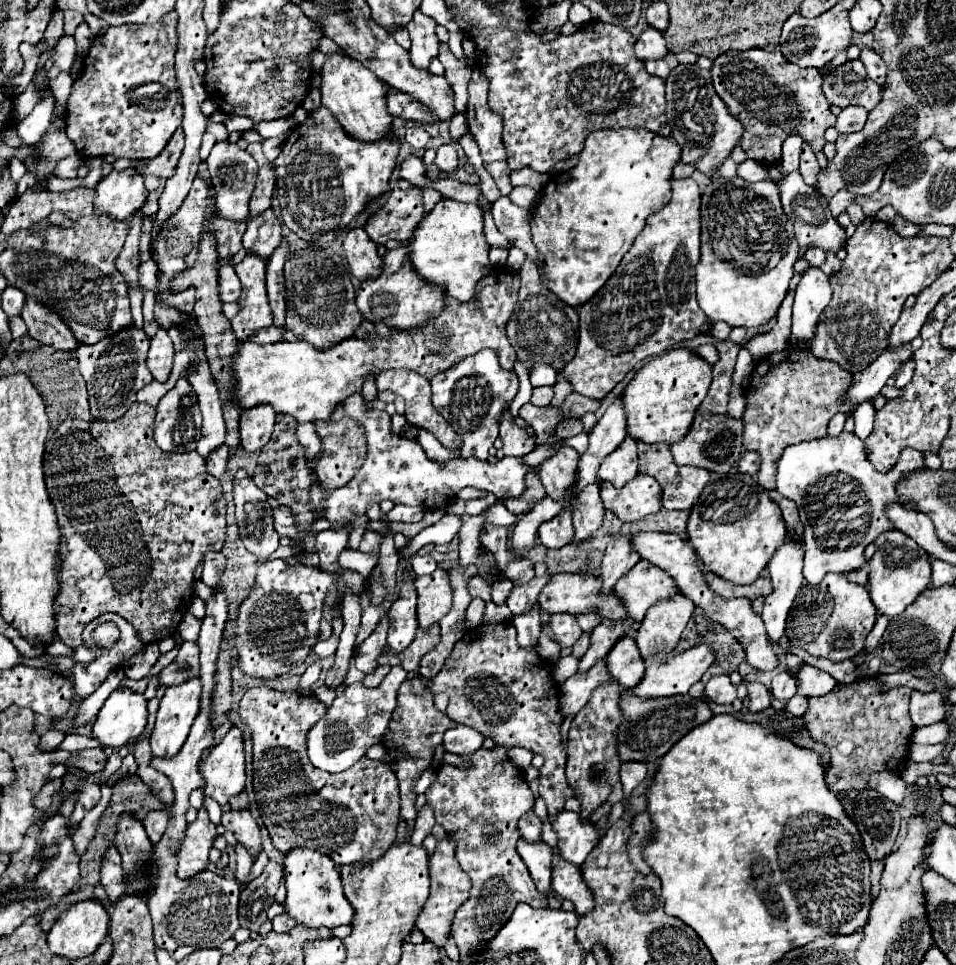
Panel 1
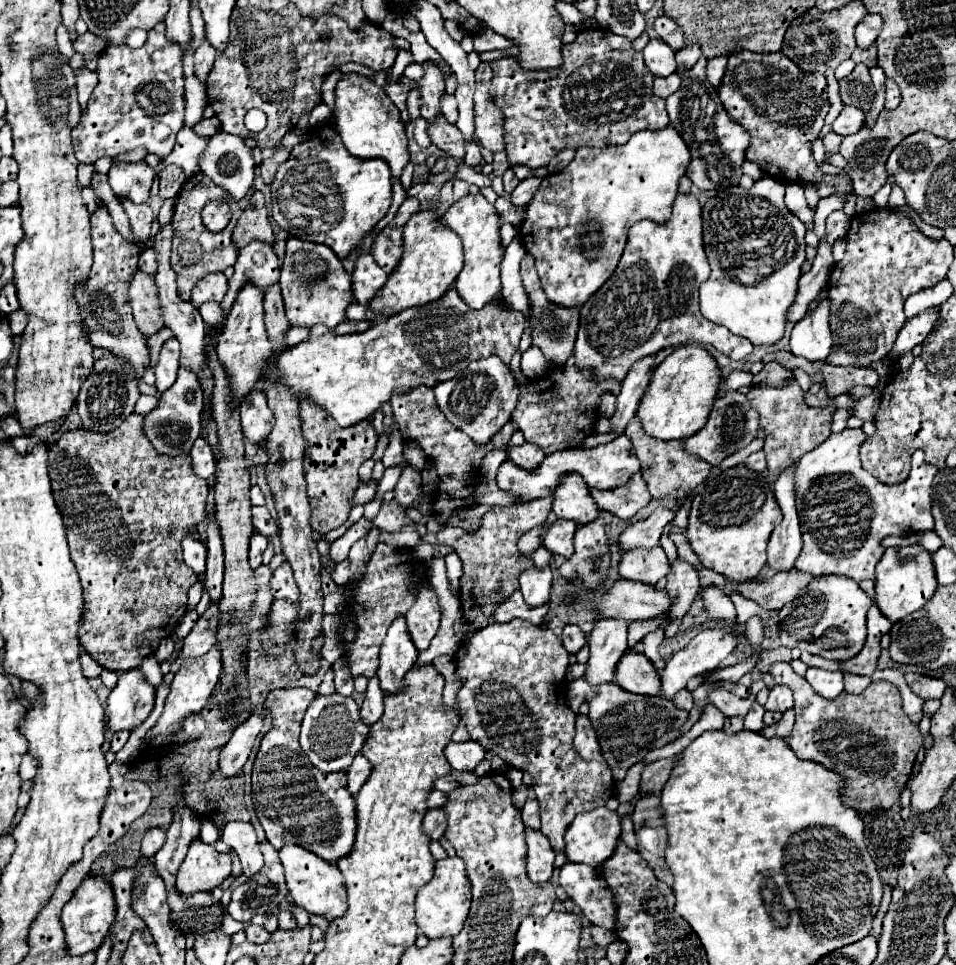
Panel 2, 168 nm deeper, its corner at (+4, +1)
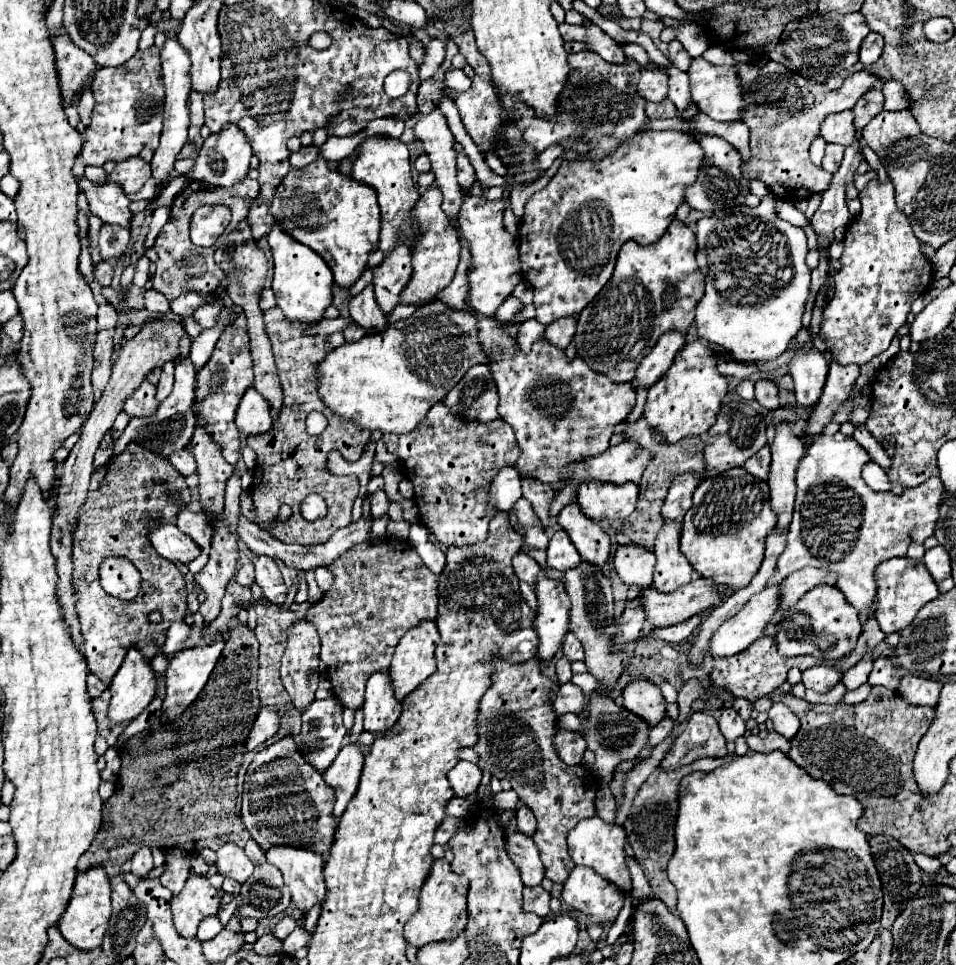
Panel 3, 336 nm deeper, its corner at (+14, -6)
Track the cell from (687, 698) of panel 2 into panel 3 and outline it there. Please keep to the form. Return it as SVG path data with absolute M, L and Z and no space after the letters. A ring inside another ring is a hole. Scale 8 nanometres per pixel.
M664 717L656 727L650 729L650 735L648 735L648 747L656 747L674 727L674 721L670 721L668 717Z

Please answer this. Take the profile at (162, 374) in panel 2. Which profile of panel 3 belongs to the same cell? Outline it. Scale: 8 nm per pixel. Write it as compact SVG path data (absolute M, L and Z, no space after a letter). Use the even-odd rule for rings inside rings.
M166 362L166 365L161 368L161 373L162 377L160 377L160 383L158 383L158 393L156 393L158 401L164 401L172 393L172 385L174 385L174 362Z

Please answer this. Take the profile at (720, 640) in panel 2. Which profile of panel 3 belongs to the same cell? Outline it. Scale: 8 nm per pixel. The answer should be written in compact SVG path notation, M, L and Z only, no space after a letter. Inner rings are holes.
M768 585L756 593L730 621L726 621L712 637L712 657L730 657L744 651L764 635L766 625L776 617L780 605L780 585Z

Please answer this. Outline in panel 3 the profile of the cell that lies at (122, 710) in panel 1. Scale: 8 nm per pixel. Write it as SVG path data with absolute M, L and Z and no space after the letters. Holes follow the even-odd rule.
M130 647L108 689L112 693L108 717L114 723L136 719L156 695L156 675L150 659L146 659L136 647Z

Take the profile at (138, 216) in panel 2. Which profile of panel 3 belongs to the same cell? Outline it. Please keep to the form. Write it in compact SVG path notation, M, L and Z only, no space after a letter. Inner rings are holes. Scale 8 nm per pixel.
M80 177L78 187L86 195L92 215L100 217L102 223L130 227L130 217L132 217L128 209L130 201L120 189L120 185L116 185L114 181L92 183L86 177Z

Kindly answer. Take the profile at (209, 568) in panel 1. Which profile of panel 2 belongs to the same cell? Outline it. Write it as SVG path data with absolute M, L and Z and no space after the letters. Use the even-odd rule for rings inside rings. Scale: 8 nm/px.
M190 536L184 538L182 542L182 550L184 550L184 562L200 576L206 572L206 556L208 550L204 546L204 542L194 542Z

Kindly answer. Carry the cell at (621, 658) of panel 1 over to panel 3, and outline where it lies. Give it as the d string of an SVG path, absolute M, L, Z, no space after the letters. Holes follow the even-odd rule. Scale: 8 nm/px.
M632 681L622 693L622 701L630 713L644 719L650 727L656 727L666 717L666 701L652 681Z

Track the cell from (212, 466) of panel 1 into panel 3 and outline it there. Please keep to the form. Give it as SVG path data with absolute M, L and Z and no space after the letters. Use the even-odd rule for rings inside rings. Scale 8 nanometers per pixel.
M180 449L180 451L176 451L176 453L170 453L166 459L168 459L168 461L172 463L172 467L174 467L176 471L180 471L184 477L196 473L194 455L192 455L188 449Z

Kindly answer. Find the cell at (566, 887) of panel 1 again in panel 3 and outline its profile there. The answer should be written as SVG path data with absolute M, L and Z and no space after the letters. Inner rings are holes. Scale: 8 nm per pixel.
M574 867L572 877L568 877L562 891L562 899L570 907L586 915L598 917L606 923L612 923L620 913L624 901L622 895L624 893L620 893L616 885L604 881L594 869L588 867Z

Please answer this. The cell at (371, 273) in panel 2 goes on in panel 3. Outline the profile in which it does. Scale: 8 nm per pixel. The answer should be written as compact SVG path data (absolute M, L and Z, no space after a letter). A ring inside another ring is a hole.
M368 285L360 295L350 299L350 317L366 331L366 333L382 333L388 327L388 319L380 313L380 307L374 299L374 287Z

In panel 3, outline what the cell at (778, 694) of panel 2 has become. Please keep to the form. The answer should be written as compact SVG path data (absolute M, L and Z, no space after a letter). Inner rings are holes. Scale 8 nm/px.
M774 703L768 711L768 717L774 723L774 731L786 739L792 739L800 729L798 717L784 703Z

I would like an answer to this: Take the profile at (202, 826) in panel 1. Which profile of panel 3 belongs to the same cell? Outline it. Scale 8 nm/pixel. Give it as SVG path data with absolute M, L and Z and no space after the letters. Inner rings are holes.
M192 877L186 881L180 895L172 897L172 917L180 937L194 939L198 925L208 915L218 915L222 899L206 877Z

